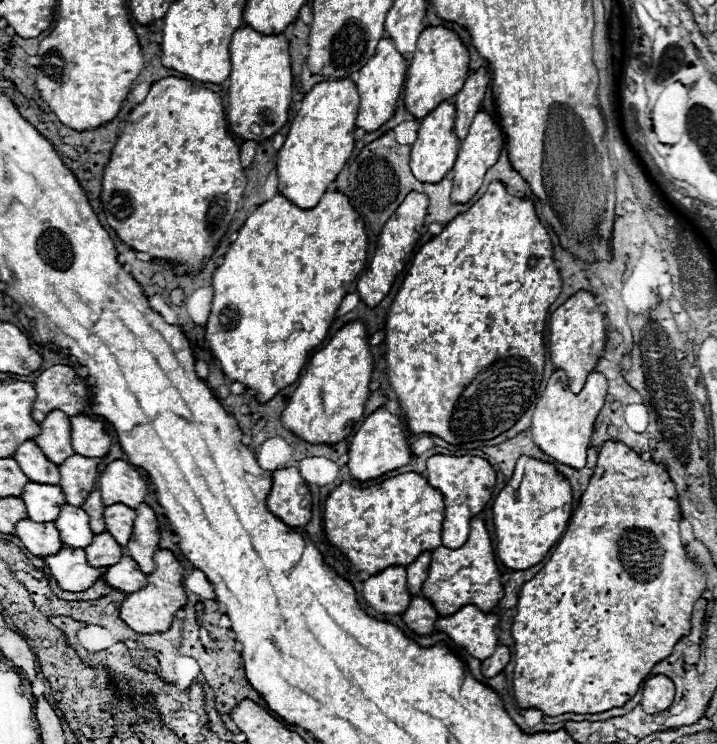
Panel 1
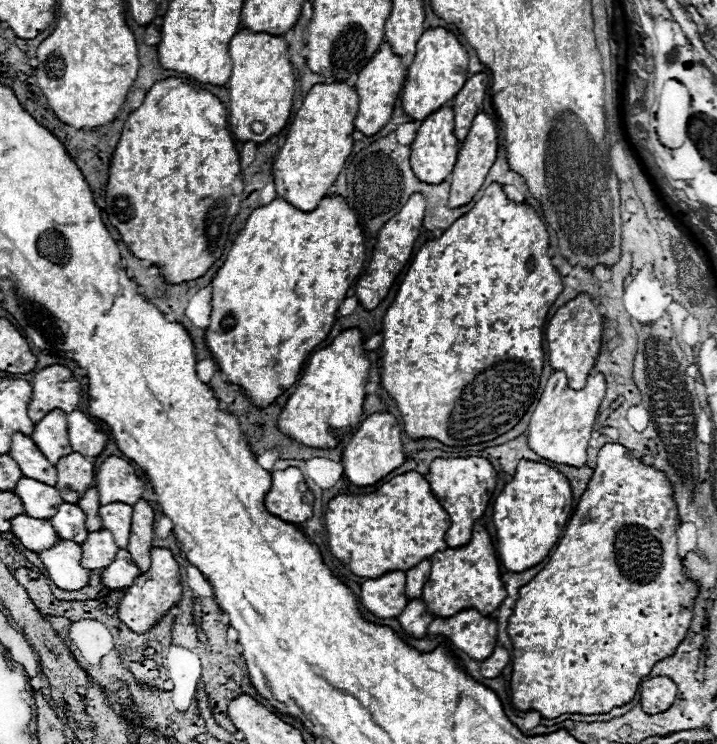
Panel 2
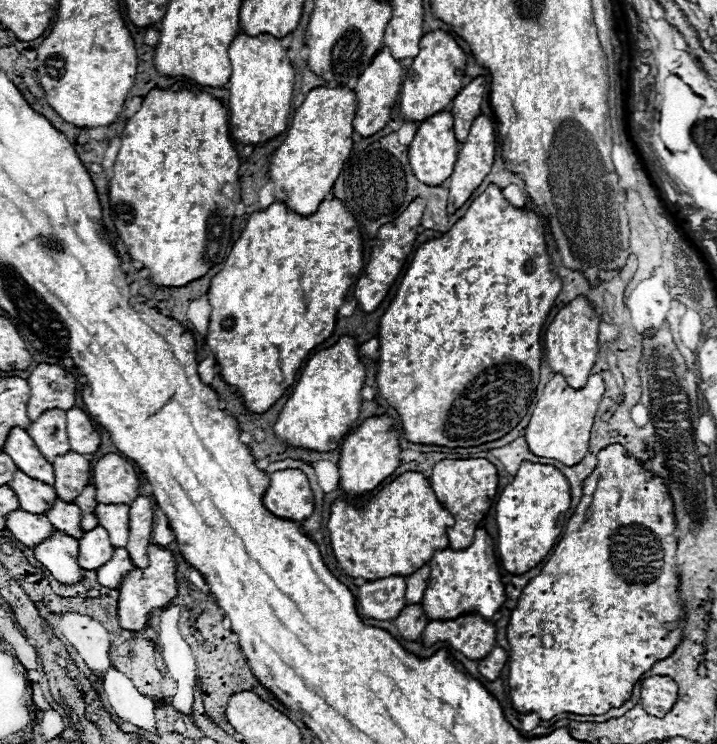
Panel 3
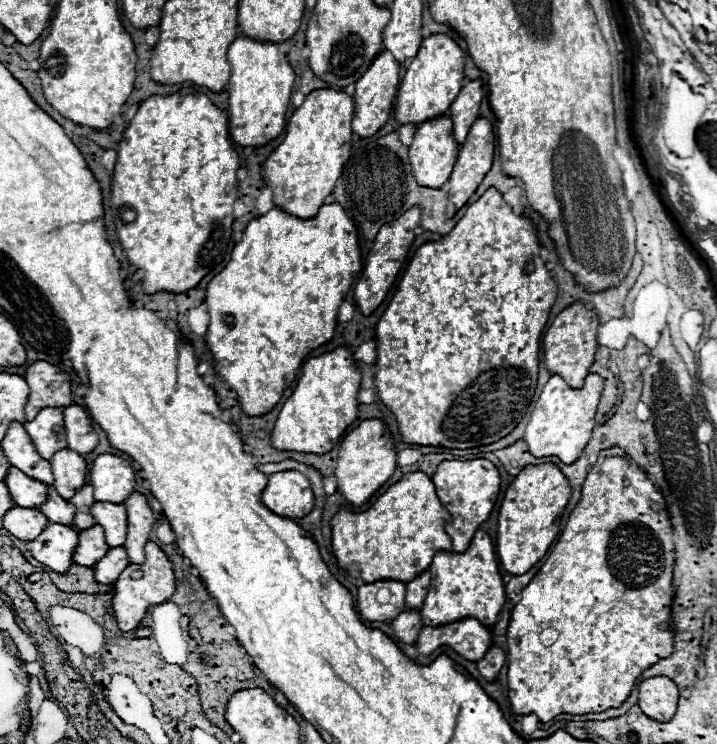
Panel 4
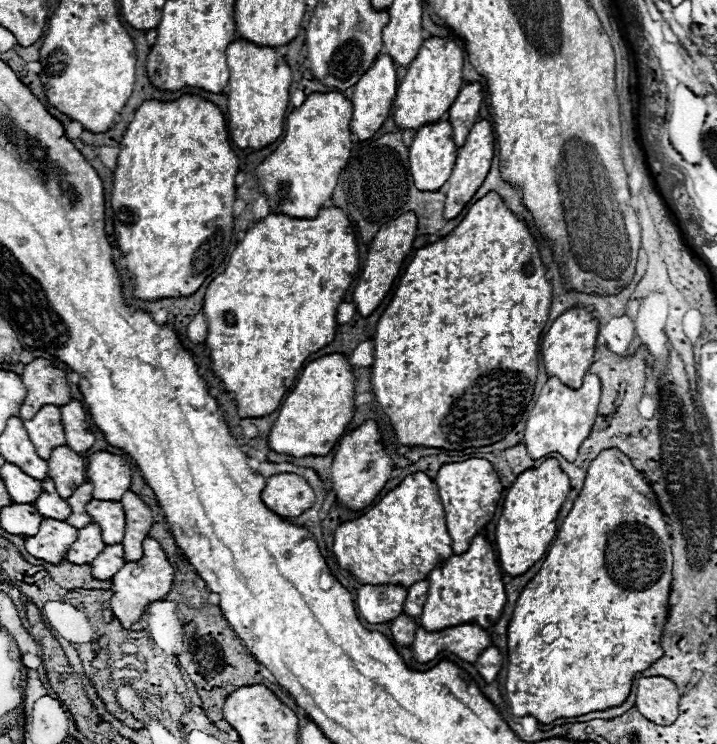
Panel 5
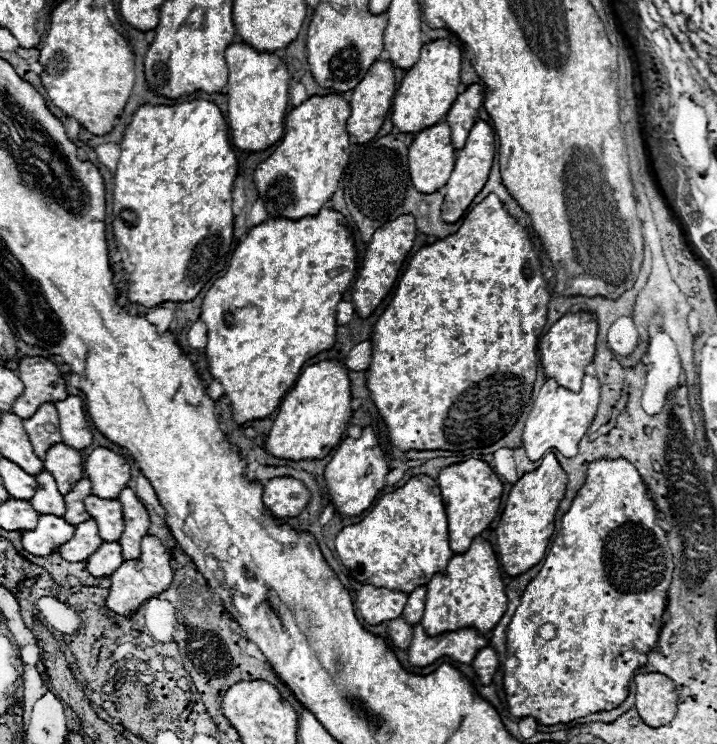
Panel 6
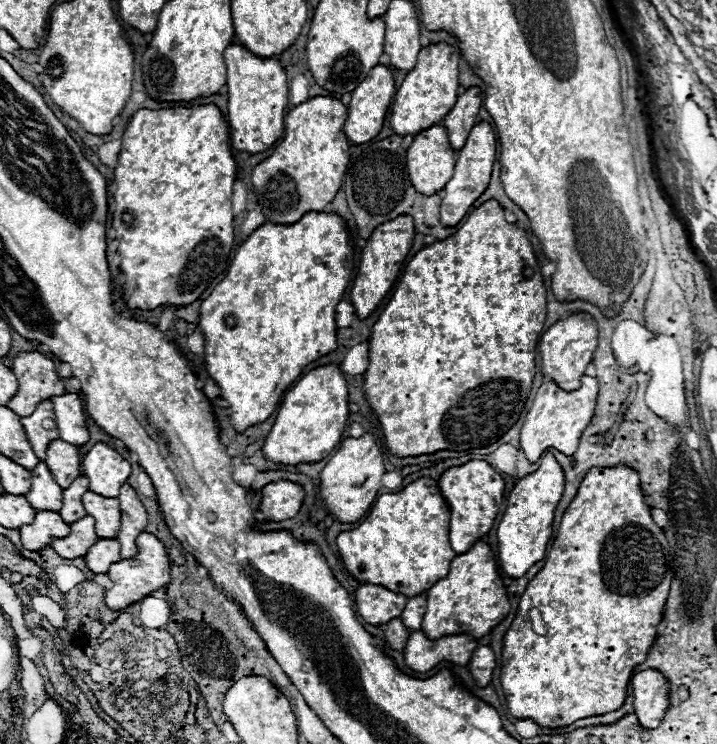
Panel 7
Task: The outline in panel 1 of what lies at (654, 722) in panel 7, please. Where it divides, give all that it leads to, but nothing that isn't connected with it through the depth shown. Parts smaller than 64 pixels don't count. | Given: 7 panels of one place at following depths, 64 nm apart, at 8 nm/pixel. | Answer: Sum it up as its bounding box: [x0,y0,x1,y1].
[642,674,674,714]

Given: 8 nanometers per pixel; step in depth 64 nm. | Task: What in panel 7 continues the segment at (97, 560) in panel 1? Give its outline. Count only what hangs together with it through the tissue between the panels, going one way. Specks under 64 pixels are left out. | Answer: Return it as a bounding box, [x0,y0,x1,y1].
[50,516,98,558]

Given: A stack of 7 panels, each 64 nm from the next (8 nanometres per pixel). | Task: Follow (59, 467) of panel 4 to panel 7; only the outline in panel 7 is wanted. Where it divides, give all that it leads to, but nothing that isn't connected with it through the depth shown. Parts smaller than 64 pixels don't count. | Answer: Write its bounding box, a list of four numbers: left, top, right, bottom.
[46,440,80,488]

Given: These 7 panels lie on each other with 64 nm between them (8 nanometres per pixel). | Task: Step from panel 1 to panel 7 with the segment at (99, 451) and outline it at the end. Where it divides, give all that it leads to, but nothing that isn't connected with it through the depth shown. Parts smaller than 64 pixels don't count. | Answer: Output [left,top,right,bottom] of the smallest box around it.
[50,392,90,446]

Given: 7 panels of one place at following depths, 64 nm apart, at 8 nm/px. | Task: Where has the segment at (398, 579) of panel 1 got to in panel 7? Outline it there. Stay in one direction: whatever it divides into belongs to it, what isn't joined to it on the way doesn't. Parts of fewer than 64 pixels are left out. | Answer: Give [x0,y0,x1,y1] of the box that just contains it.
[354,584,408,624]

